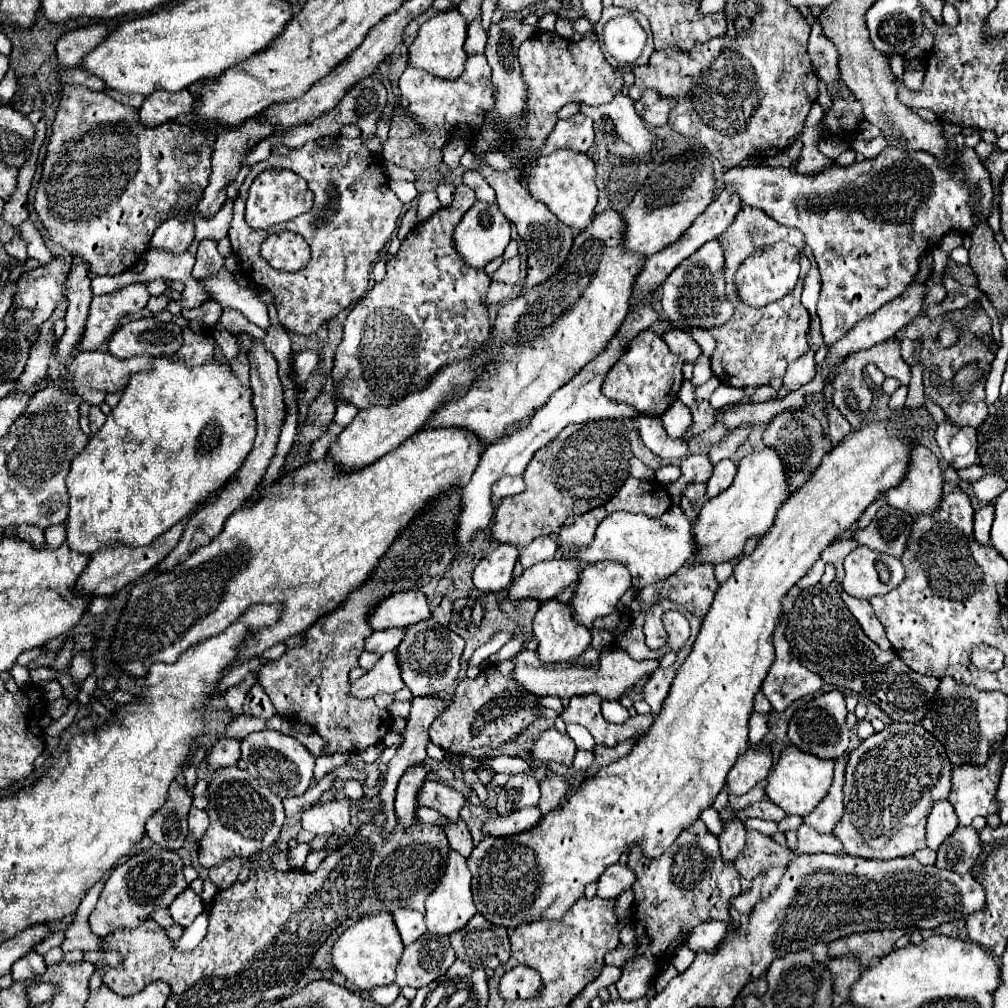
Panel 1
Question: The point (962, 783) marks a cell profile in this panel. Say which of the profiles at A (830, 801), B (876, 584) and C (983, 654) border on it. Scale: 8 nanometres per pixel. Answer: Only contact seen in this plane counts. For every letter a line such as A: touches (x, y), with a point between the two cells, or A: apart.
A: apart
B: apart
C: apart

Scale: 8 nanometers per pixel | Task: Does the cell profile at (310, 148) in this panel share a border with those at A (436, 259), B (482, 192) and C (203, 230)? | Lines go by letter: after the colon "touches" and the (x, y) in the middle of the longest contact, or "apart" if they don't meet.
A: touches (364, 295)
B: apart
C: touches (231, 217)

